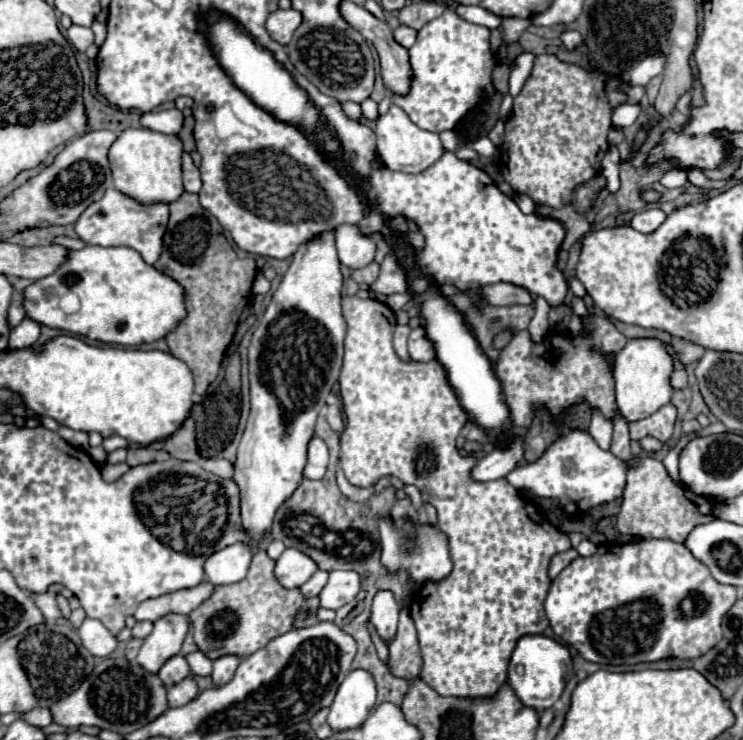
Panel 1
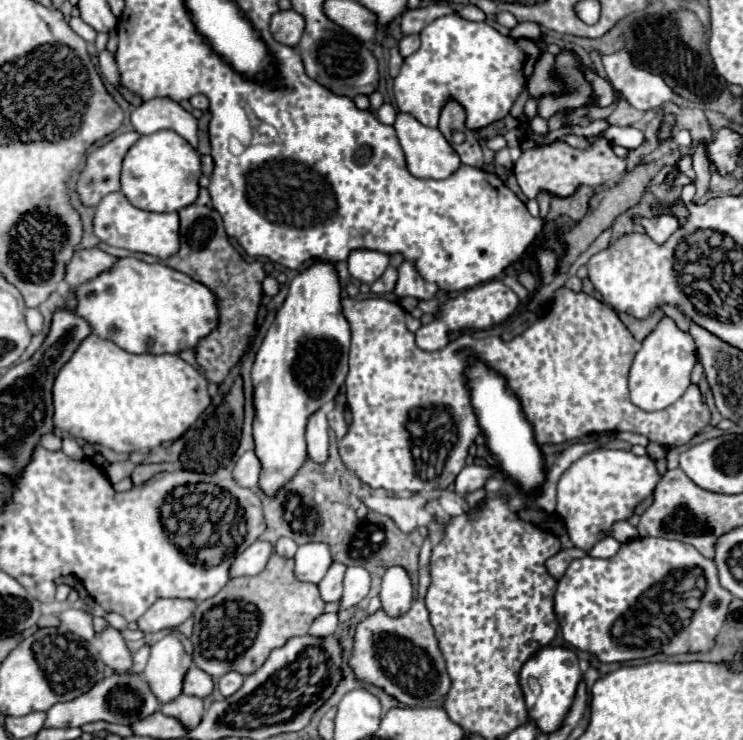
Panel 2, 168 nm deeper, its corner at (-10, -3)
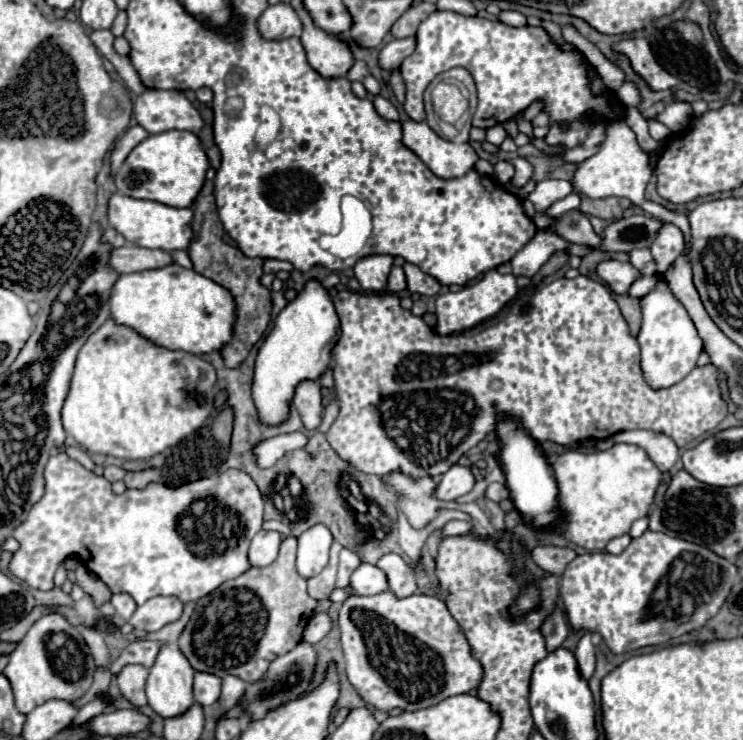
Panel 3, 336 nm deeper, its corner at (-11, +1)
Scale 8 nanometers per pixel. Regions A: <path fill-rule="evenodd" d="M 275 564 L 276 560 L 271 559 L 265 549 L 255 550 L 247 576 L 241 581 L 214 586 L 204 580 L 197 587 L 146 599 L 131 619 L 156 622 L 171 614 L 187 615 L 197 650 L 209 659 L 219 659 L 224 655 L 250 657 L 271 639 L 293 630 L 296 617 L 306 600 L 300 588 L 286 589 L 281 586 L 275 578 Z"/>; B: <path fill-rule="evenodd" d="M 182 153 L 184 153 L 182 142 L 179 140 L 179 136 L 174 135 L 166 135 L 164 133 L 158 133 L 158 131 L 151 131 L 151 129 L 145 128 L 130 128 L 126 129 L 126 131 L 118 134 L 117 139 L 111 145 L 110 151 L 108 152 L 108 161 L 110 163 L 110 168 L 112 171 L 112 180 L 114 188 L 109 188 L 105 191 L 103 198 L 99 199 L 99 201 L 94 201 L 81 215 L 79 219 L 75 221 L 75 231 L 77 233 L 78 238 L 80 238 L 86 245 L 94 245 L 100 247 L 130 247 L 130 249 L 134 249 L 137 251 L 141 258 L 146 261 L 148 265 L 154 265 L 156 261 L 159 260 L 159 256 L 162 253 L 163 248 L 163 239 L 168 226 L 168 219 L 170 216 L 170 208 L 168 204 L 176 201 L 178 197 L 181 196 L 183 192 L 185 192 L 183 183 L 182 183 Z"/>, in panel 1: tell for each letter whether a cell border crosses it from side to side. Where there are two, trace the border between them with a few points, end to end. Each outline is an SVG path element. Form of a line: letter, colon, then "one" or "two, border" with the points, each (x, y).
A: two, border (214, 586), (209, 595), (188, 616)
B: two, border (113, 188), (145, 204), (155, 202), (165, 202), (167, 204)

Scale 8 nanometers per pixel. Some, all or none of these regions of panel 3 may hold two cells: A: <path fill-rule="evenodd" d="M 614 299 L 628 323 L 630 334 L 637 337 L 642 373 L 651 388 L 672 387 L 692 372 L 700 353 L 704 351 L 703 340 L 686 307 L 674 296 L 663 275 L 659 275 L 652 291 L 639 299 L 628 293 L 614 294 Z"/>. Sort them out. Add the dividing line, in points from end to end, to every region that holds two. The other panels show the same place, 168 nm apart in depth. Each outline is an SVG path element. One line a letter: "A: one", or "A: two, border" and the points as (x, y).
A: two, border (639, 299), (641, 323), (636, 334), (637, 336)

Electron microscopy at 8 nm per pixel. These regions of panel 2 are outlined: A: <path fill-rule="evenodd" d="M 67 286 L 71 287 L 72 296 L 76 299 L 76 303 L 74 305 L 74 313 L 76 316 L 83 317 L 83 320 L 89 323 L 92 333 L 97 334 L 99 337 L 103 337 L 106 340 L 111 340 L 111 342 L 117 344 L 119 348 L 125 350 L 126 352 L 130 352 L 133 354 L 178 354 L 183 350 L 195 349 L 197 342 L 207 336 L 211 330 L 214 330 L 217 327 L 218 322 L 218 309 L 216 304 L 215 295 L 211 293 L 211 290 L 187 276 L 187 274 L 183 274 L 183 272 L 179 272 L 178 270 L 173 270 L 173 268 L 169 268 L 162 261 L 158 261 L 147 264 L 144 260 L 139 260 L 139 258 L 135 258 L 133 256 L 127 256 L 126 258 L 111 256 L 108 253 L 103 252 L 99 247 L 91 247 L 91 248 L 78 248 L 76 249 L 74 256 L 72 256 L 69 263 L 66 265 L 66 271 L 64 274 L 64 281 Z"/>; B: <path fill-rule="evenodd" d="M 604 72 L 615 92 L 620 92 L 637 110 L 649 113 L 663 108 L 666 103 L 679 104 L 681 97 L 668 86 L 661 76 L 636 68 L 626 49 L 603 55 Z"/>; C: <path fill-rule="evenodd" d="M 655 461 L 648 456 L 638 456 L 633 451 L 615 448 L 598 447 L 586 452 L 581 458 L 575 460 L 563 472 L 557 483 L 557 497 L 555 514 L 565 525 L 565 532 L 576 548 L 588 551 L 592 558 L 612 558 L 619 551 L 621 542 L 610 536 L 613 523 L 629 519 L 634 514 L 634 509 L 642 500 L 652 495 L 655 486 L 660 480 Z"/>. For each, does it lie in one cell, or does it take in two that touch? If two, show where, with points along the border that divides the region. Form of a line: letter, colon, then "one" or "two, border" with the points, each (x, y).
A: two, border (117, 258), (105, 270), (71, 289)
B: one
C: two, border (609, 536), (602, 537), (593, 545), (590, 551)

